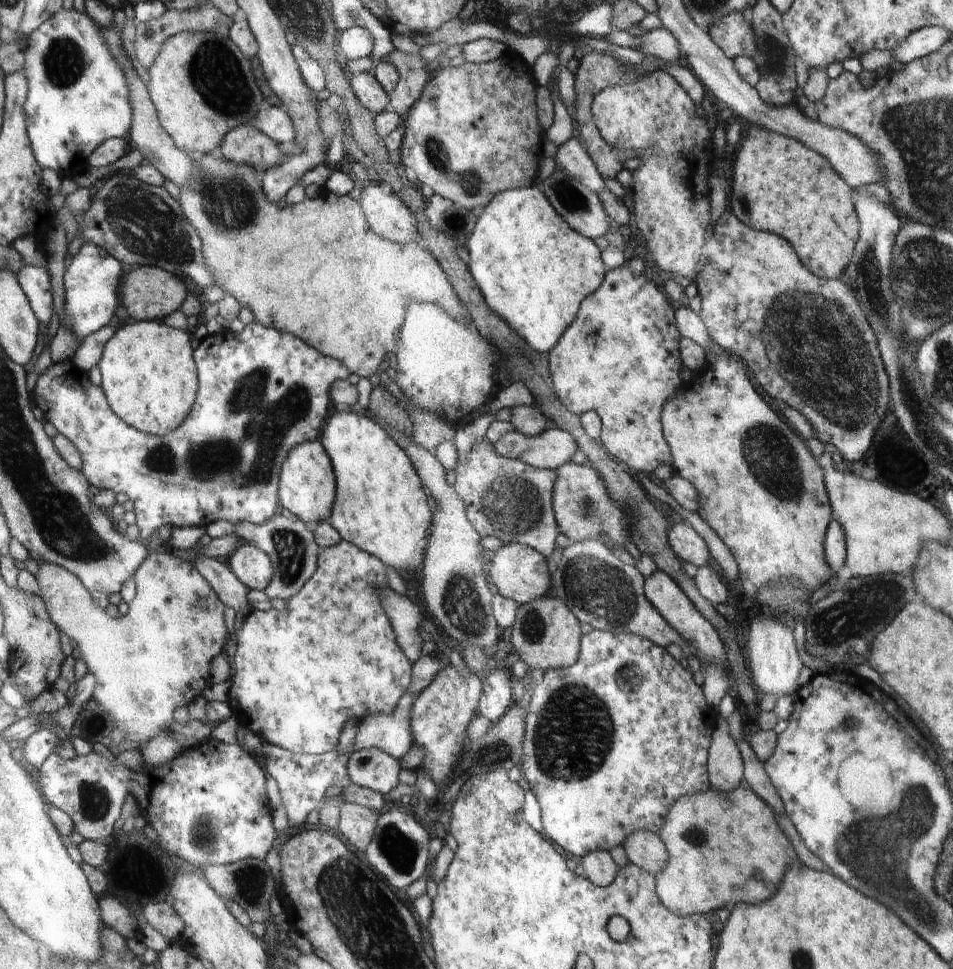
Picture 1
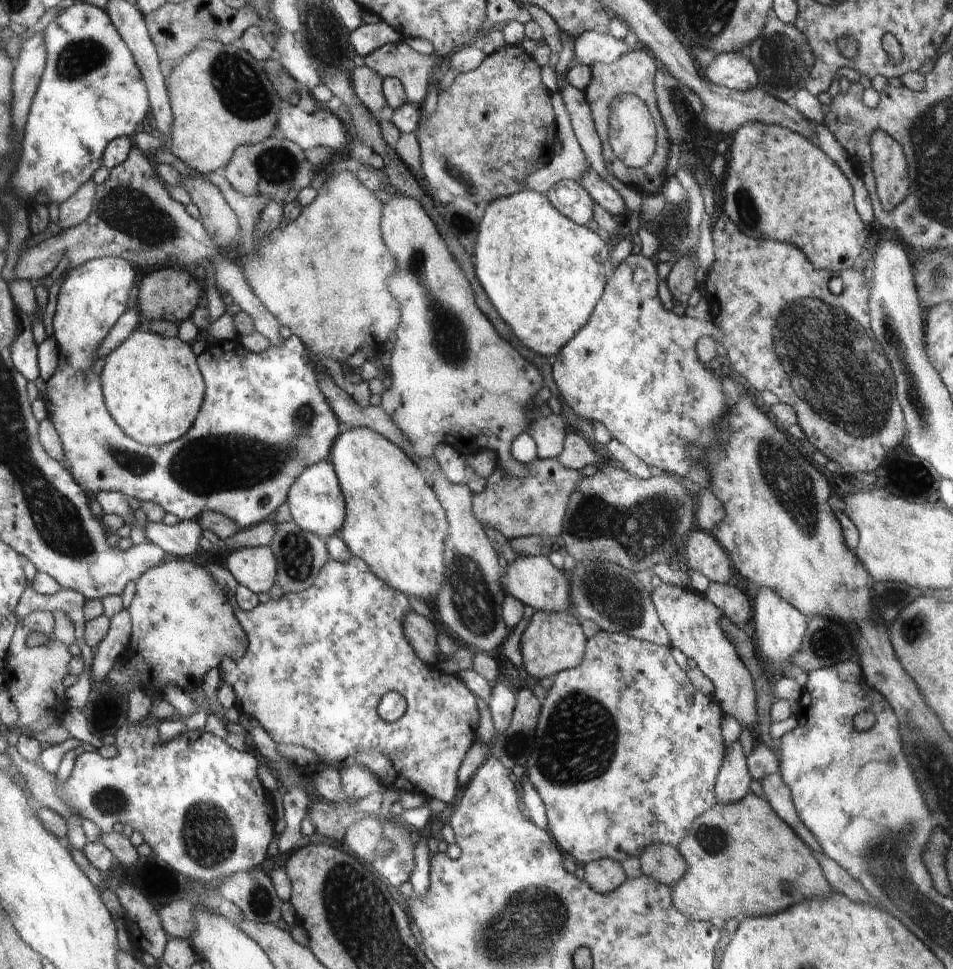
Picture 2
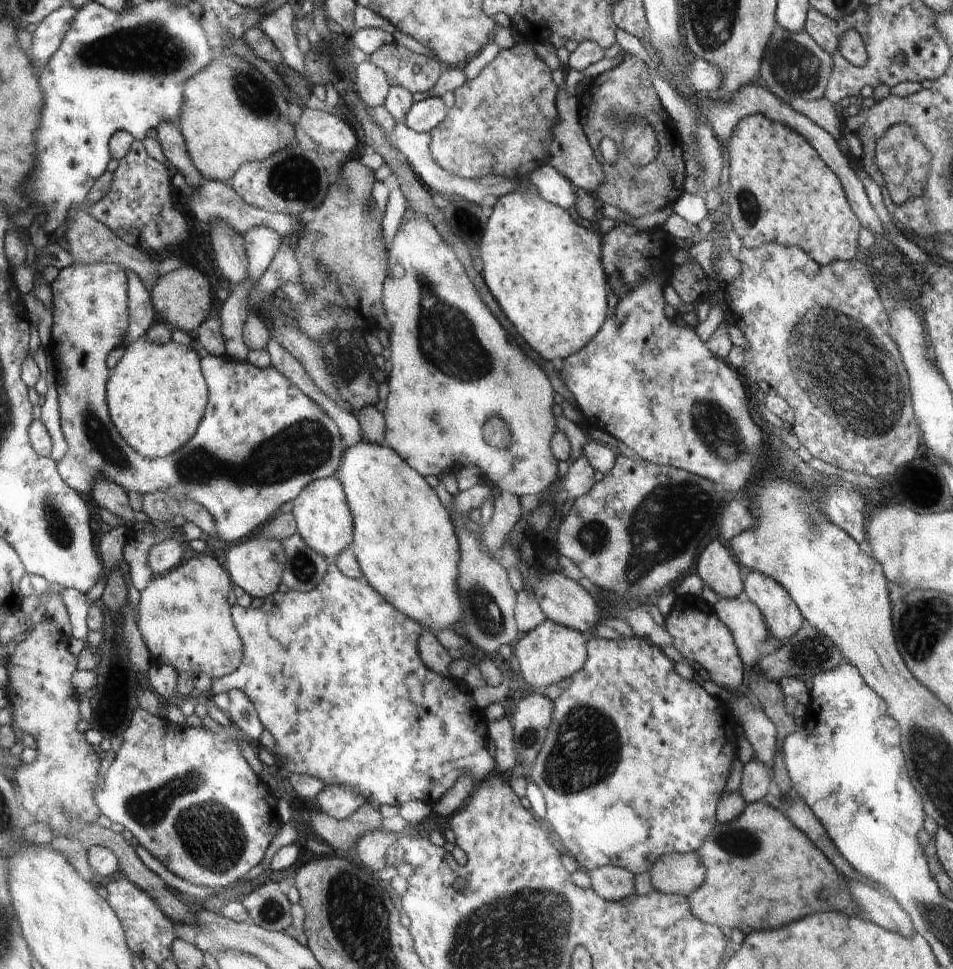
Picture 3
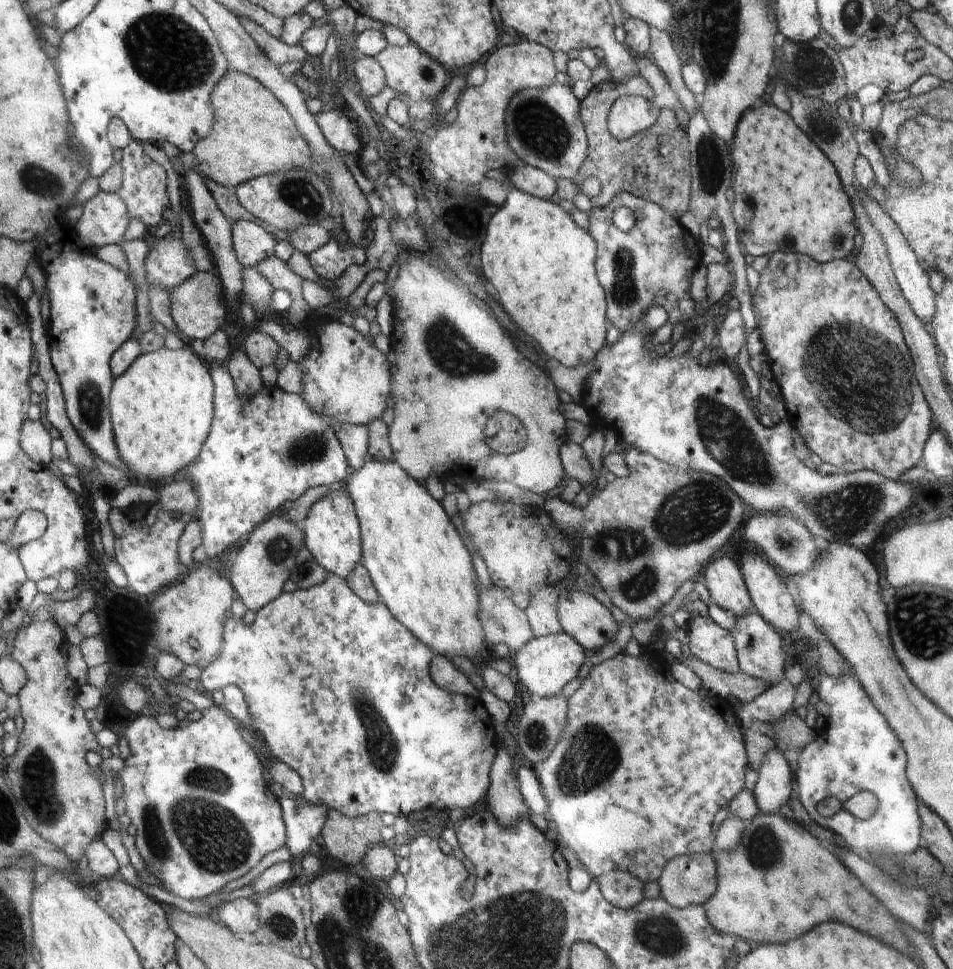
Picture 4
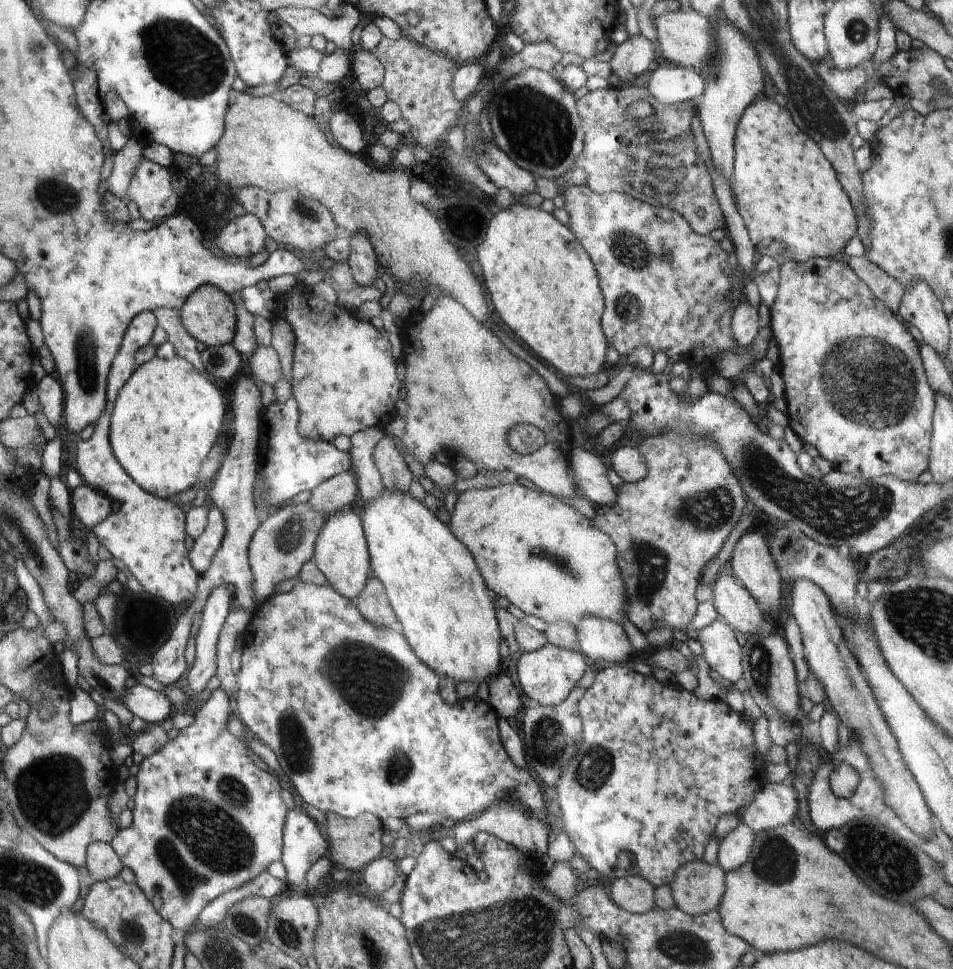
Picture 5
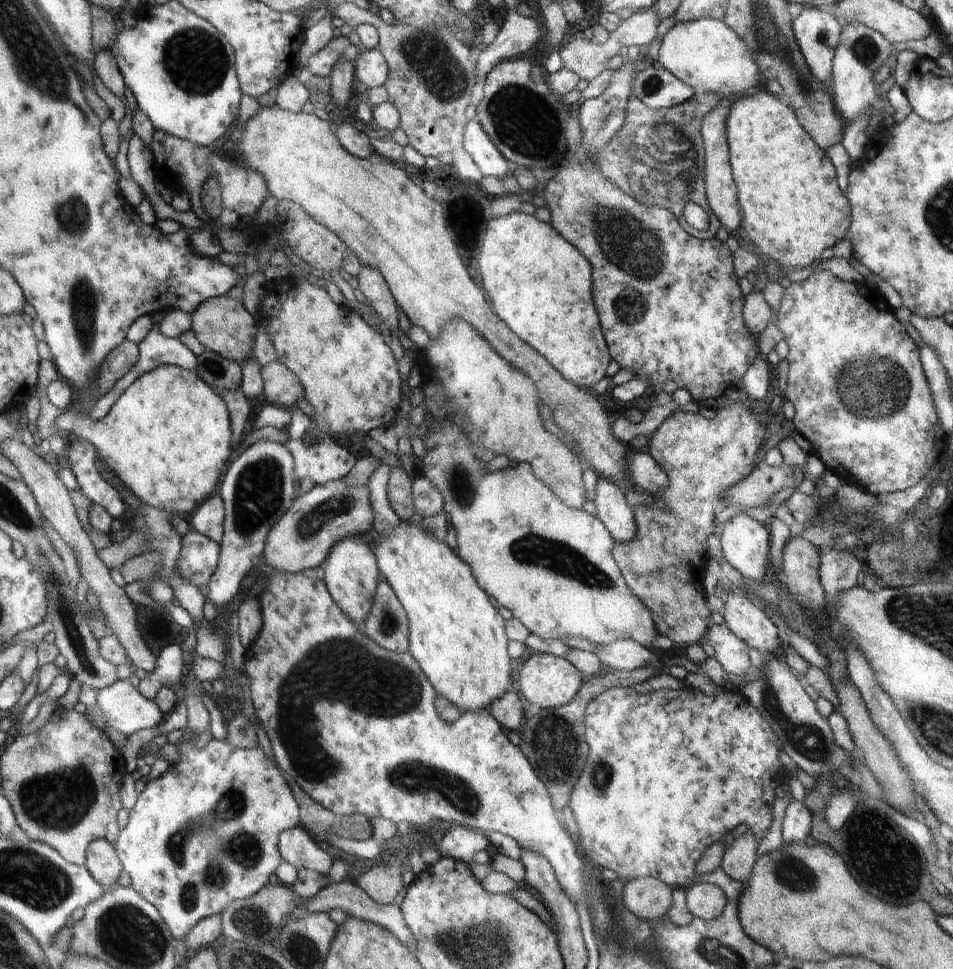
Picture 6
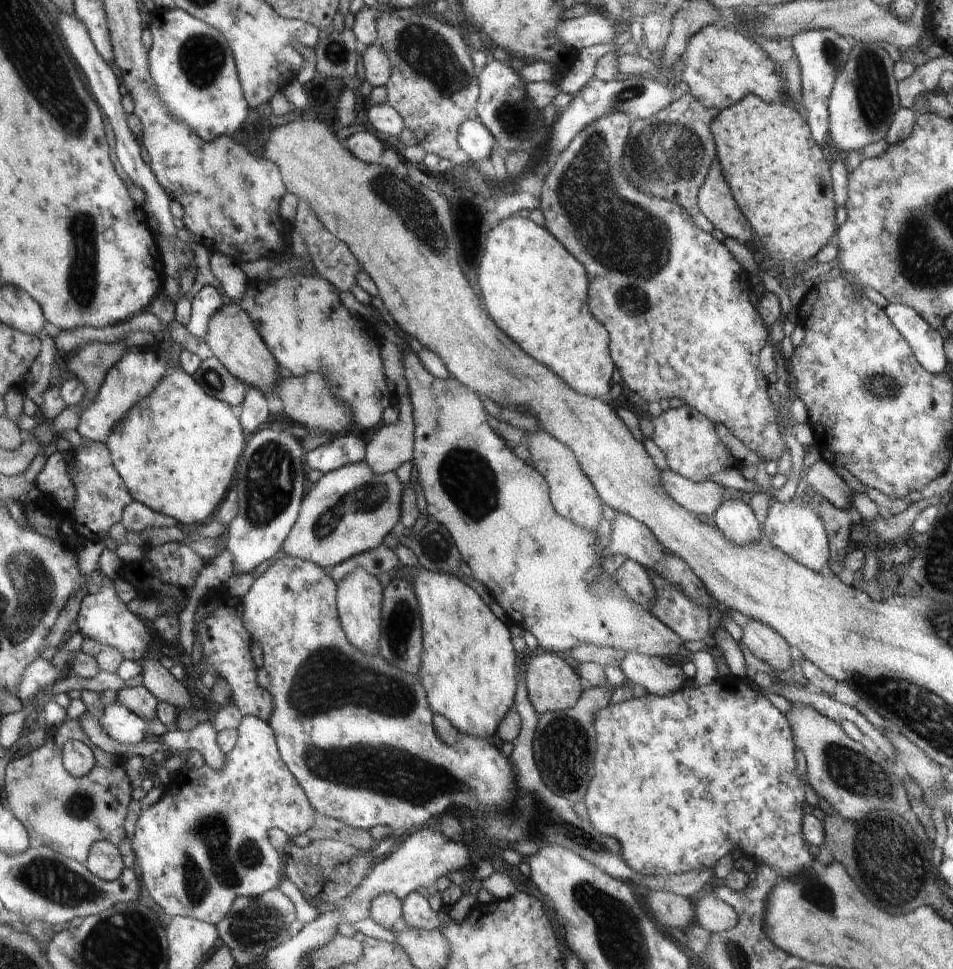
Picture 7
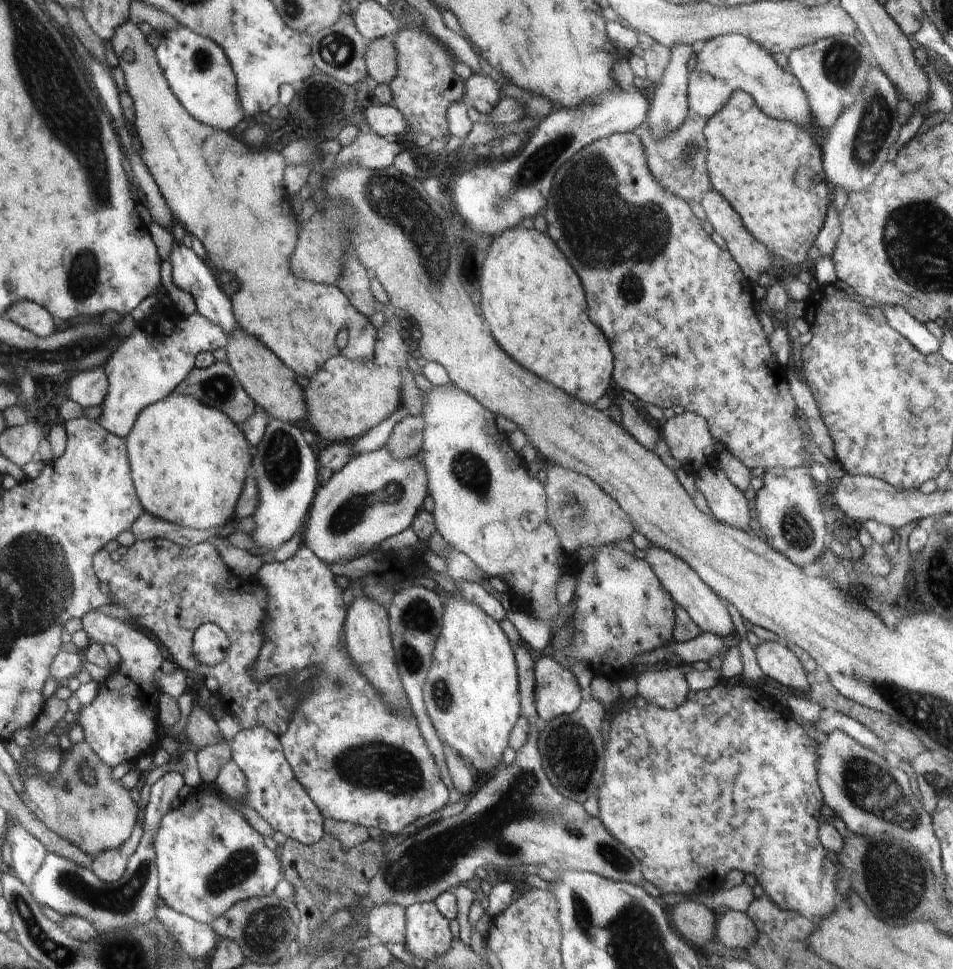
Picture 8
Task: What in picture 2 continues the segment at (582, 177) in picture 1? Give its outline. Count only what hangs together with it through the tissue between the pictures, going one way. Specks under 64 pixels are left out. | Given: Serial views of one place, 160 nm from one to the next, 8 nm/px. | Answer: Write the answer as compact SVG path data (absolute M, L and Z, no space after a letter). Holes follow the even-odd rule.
M560 90L554 92L554 105L562 148L547 167L542 167L538 172L530 175L526 188L526 190L536 191L545 196L551 186L557 182L566 179L580 182L588 166L587 158L573 131L573 124Z

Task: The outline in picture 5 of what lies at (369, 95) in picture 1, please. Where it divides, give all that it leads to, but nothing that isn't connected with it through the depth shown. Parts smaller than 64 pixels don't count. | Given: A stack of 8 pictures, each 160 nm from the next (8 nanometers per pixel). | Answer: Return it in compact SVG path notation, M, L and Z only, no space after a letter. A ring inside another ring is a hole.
M357 46L352 53L351 77L357 81L361 92L368 92L383 84L384 69L373 51L367 51Z

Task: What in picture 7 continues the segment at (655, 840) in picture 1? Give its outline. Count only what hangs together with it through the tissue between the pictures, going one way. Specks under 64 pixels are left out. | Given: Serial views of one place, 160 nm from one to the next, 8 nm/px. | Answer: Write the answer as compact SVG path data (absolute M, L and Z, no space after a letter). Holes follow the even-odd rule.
M715 891L700 894L694 899L695 920L711 933L731 931L739 925L735 907L716 896Z

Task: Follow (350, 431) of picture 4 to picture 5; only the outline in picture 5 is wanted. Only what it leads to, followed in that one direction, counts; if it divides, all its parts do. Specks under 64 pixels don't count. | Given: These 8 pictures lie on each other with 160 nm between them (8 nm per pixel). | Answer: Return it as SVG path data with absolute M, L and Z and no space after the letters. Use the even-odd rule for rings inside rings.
M370 427L361 430L351 437L352 472L357 480L358 492L364 502L371 503L383 493L385 486L373 461L373 450L376 444L385 436L385 430Z

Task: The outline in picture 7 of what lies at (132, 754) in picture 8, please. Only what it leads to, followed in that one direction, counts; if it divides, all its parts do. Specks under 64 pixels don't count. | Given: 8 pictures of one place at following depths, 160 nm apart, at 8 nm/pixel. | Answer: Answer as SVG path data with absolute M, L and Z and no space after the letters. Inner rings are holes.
M100 570L92 571L90 574L91 580L98 586L98 592L96 592L96 594L88 593L87 597L82 599L79 615L75 622L75 630L80 632L83 638L86 637L97 640L102 646L108 645L109 647L117 648L123 654L124 659L138 662L143 661L148 652L153 648L152 637L148 633L148 629L144 626L142 621L140 621L139 617L130 612L126 605L118 600L113 584L109 584L108 579ZM118 701L104 707L99 724L110 738L122 744L138 744L148 733L156 732L161 735L167 731L167 727L158 718L148 723L142 716Z

